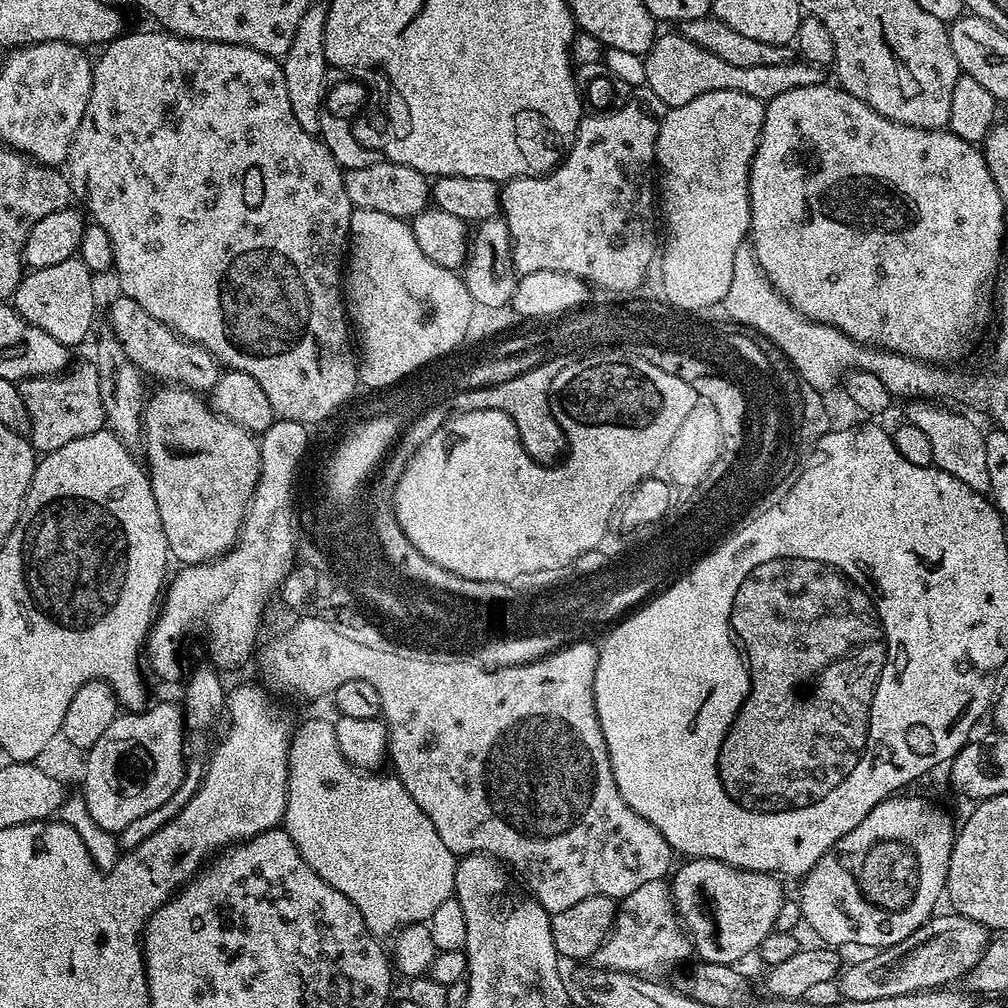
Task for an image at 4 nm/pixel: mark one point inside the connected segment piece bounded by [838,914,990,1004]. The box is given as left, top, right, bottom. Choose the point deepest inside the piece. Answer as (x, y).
(945, 948)

